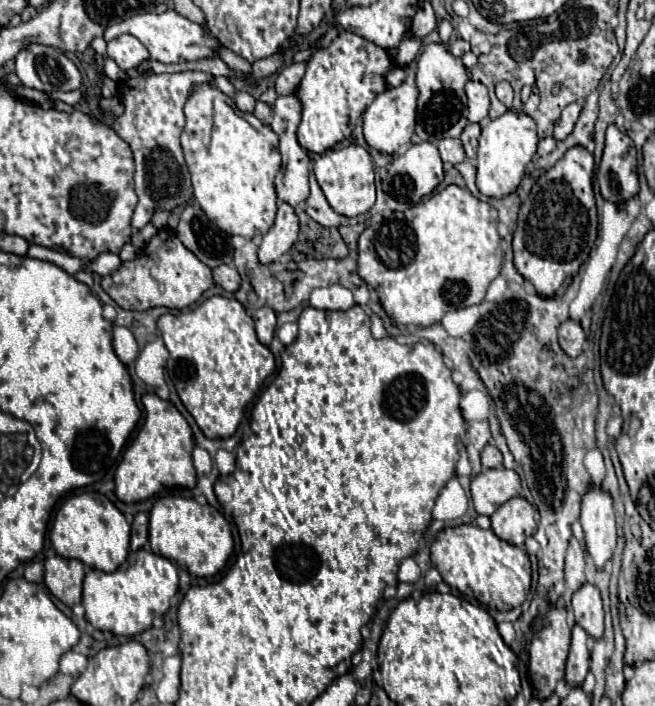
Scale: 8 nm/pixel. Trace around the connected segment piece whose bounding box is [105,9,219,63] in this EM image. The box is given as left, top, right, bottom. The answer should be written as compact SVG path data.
M167 9L165 13L141 13L131 19L125 19L105 31L105 41L111 41L119 37L121 33L131 33L135 35L151 53L151 59L161 61L161 63L183 63L183 61L195 61L195 59L205 59L205 57L215 57L217 55L217 39L207 35L203 27L197 23L189 21L187 17L181 17L177 11Z

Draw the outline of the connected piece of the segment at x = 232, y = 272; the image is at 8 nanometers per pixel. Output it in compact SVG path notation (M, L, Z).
M219 265L213 269L213 281L217 285L221 285L225 291L231 291L235 293L241 285L241 277L237 273L235 267L229 267L229 265Z

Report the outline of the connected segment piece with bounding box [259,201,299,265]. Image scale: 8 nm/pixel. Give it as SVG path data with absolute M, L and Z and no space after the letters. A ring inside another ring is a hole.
M279 201L275 225L267 231L267 235L263 235L263 243L259 245L259 261L263 265L279 261L281 255L295 245L297 233L299 233L299 221L293 207Z

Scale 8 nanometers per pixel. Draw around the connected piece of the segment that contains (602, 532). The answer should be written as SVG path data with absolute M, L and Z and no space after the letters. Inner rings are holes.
M593 487L587 491L587 495L583 497L581 503L581 525L583 525L583 533L585 533L585 549L587 555L591 557L591 563L597 569L603 569L605 563L613 557L615 551L615 513L613 513L613 499L603 491L595 491Z

